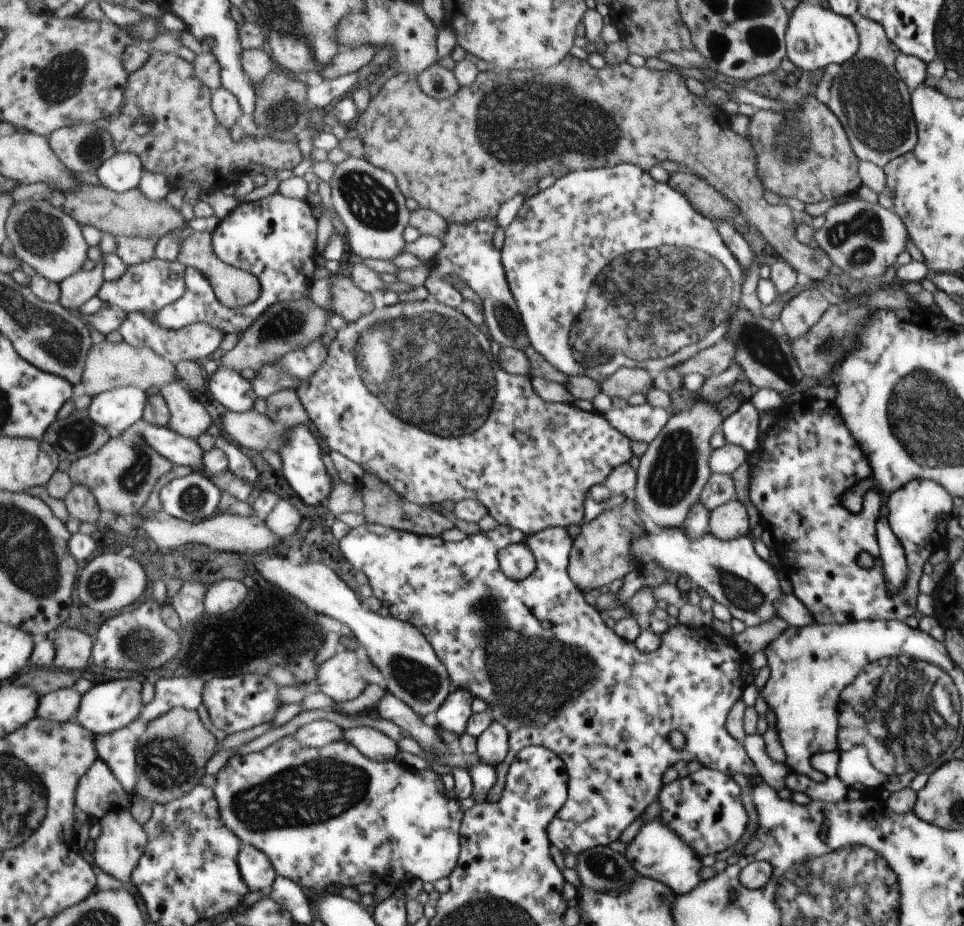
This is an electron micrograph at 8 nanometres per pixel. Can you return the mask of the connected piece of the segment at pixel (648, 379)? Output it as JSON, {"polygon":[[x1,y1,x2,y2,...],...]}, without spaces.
{"polygon":[[618,368,599,383,599,388,609,398,629,398,633,393,646,395,652,388,654,376,643,368]]}

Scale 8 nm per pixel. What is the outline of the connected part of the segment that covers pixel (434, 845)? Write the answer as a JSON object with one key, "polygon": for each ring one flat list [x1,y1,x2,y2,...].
{"polygon":[[289,735,262,751,248,753,244,756,232,756,219,771,214,791,220,802,221,816,224,817,225,824,240,837,242,844,253,844,261,848,266,856,269,856,278,876,290,878,308,891,326,890,327,886,334,883,356,887,357,884,373,882,375,876,381,880,383,874,387,877,389,872,397,872,399,877,411,876,411,878,419,878,421,882,433,883,449,876,458,857,459,832,457,830,459,830,459,822,463,822,461,810,457,808,453,799,445,798,439,775,427,769,409,770,408,766,401,766,397,764,397,761,373,762,344,740,321,748,307,748,307,746,301,746,294,735]]}

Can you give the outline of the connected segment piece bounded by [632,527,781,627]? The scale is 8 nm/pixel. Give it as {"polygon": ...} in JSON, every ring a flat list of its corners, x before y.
{"polygon":[[663,528,659,534,651,534,645,531,643,536,633,538,633,560,640,563,640,567,647,562,655,562,657,566,661,566,666,572,689,578,693,584,703,588,705,592,714,600,724,606,732,618,741,620,745,627,754,627,761,623,767,622,776,616,776,604,780,602,779,586,777,586,777,576,773,574,771,566,767,562,763,562,755,552,753,552,753,542,749,538,749,534,741,536,733,540,721,540,713,536,711,533,691,540,685,533,684,529]]}

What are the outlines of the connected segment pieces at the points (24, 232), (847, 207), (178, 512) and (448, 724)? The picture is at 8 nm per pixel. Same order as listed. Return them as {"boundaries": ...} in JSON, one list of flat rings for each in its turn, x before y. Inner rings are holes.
{"boundaries":[[[29,184,21,186,19,198,13,194,15,202,7,218,6,235,10,239,14,254,30,265,41,276,61,284,69,276,84,268,88,260,89,243,85,240,80,221,65,212,63,208,49,202,53,189,49,184]],[[850,199,836,204,824,213,825,221,812,238,819,245,820,252,835,266,839,266,849,284,862,278,881,279,882,274,895,262,910,240,907,228,901,218,878,202,868,203,861,199]],[[200,472,173,479,159,494,163,510,185,522,199,522,218,514,221,488]],[[451,689,451,694,444,700,444,704,432,716,432,723,459,737,465,732,465,725,471,716,472,699,465,689]]]}

